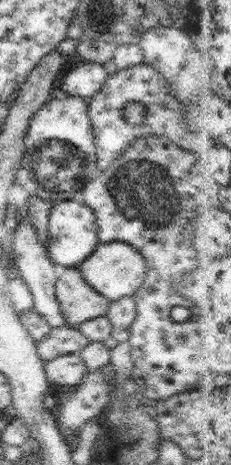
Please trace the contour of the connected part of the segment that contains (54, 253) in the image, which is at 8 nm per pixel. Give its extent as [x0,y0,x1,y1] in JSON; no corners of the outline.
[47,199,99,269]

